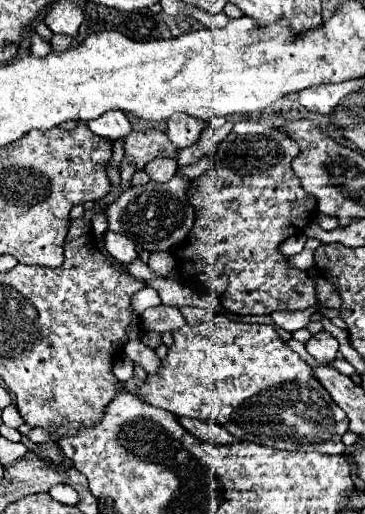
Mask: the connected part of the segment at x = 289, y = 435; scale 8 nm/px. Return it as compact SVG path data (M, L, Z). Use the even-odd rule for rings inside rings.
M223 313L213 315L213 319L199 323L199 325L183 325L181 329L173 331L173 347L169 349L167 357L163 359L163 367L159 369L159 373L149 375L147 383L141 385L139 395L145 403L153 405L153 407L161 407L171 411L177 417L193 417L199 421L207 421L207 423L217 423L221 427L225 427L235 439L239 441L253 441L259 445L269 445L275 449L287 449L287 451L321 451L327 455L339 455L345 451L345 445L341 443L343 433L347 431L347 415L343 415L341 407L335 407L335 403L331 403L331 395L327 395L327 391L323 391L323 385L315 379L315 375L311 375L311 367L277 335L277 331L271 325L261 325L261 323L243 323L243 321L233 321ZM301 415L323 415L323 425L317 423L307 423L301 419Z

